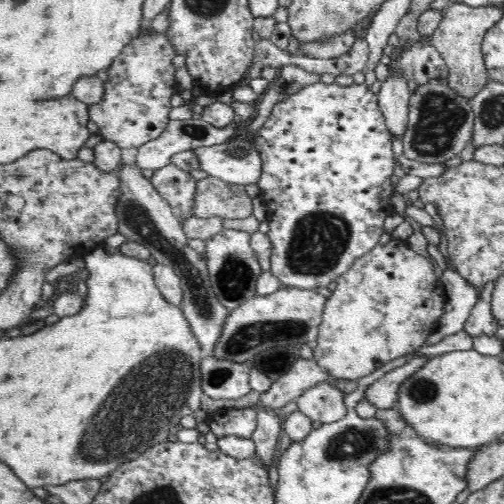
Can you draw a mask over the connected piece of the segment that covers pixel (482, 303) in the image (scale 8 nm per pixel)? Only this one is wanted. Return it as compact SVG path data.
M490 280L480 289L480 298L474 304L474 308L470 310L470 316L466 320L466 324L462 326L465 332L473 337L482 335L494 336L498 332L498 321L492 315L492 307L490 307L491 297L497 280Z

